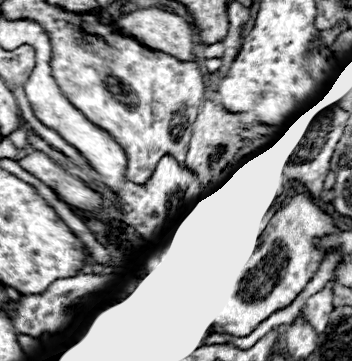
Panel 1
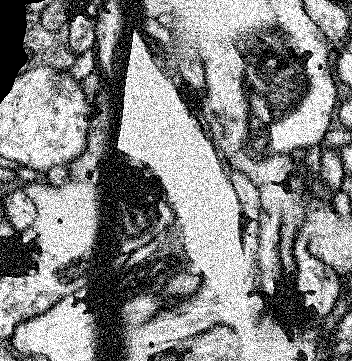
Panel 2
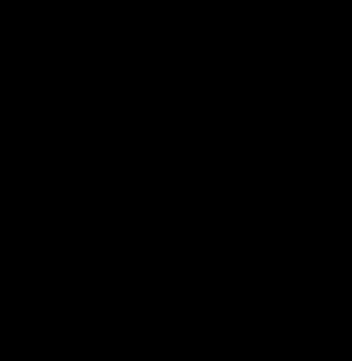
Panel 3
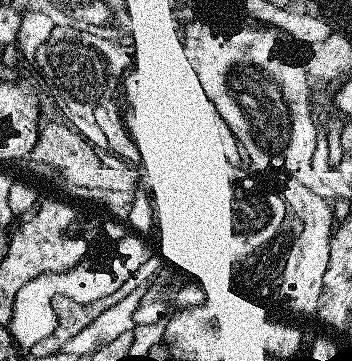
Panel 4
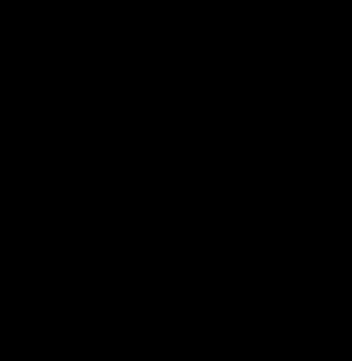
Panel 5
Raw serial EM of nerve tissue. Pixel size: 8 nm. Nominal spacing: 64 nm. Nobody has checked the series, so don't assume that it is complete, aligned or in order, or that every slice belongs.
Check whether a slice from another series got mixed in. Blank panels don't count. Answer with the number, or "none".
none

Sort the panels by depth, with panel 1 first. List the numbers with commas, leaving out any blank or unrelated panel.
1, 4, 2

